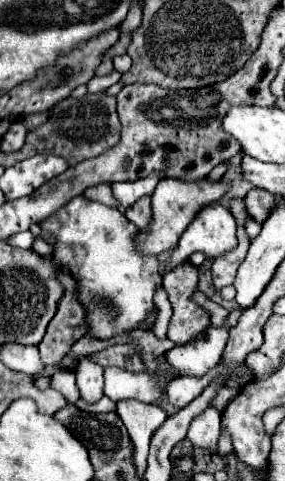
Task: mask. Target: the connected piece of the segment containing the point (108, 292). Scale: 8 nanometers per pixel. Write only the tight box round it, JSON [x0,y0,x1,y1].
[40,195,162,339]

